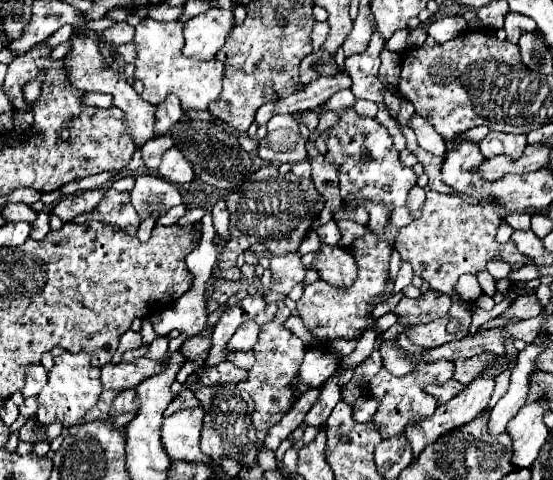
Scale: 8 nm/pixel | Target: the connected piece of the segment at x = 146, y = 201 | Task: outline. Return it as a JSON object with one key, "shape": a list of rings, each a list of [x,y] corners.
{"shape":[[[138,176],[130,190],[130,202],[142,220],[150,216],[158,220],[170,208],[182,204],[182,194],[172,182],[160,176]]]}

